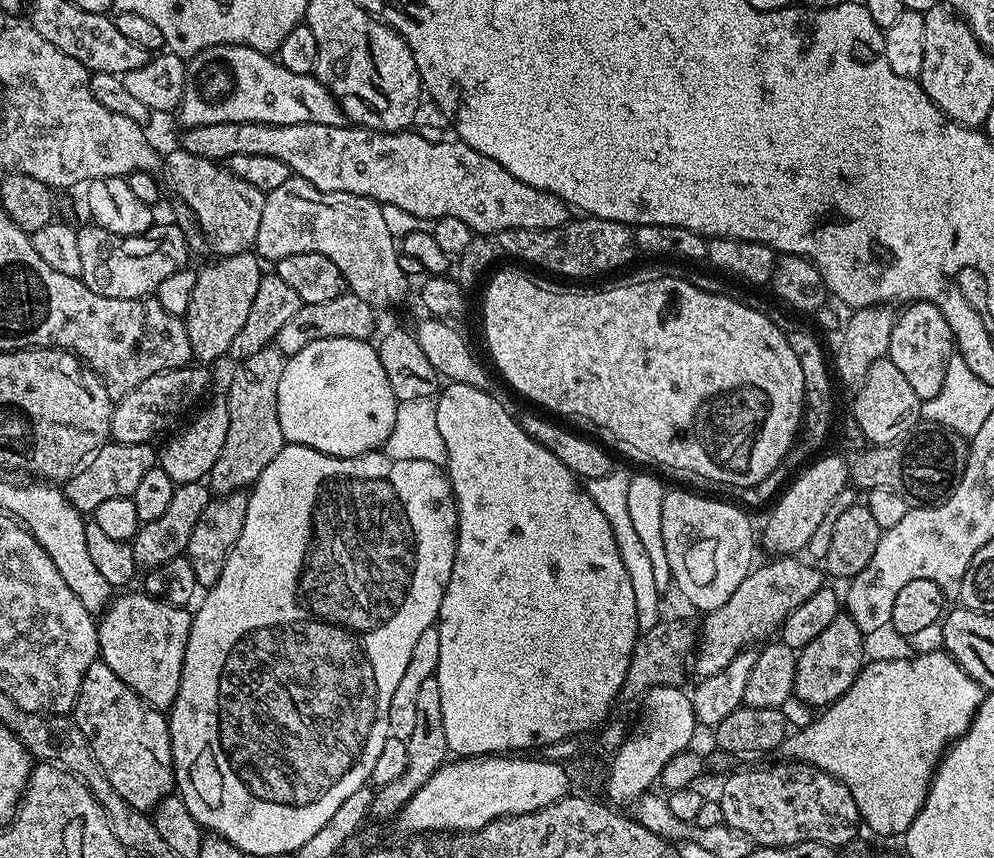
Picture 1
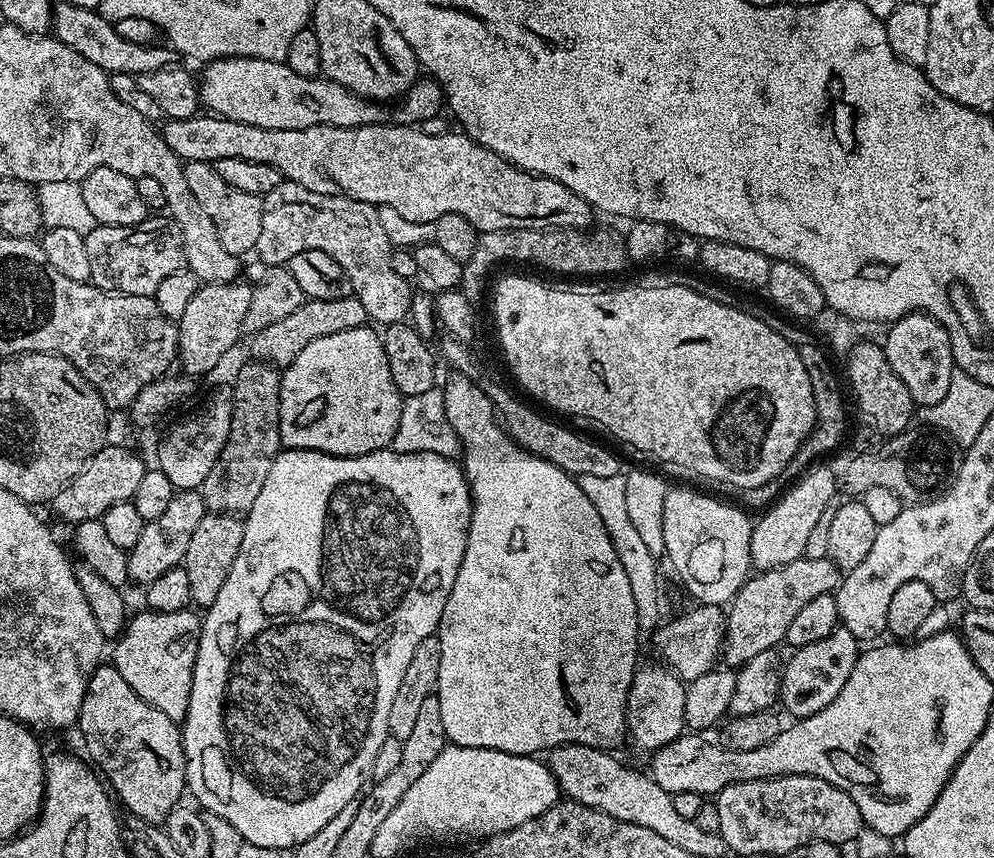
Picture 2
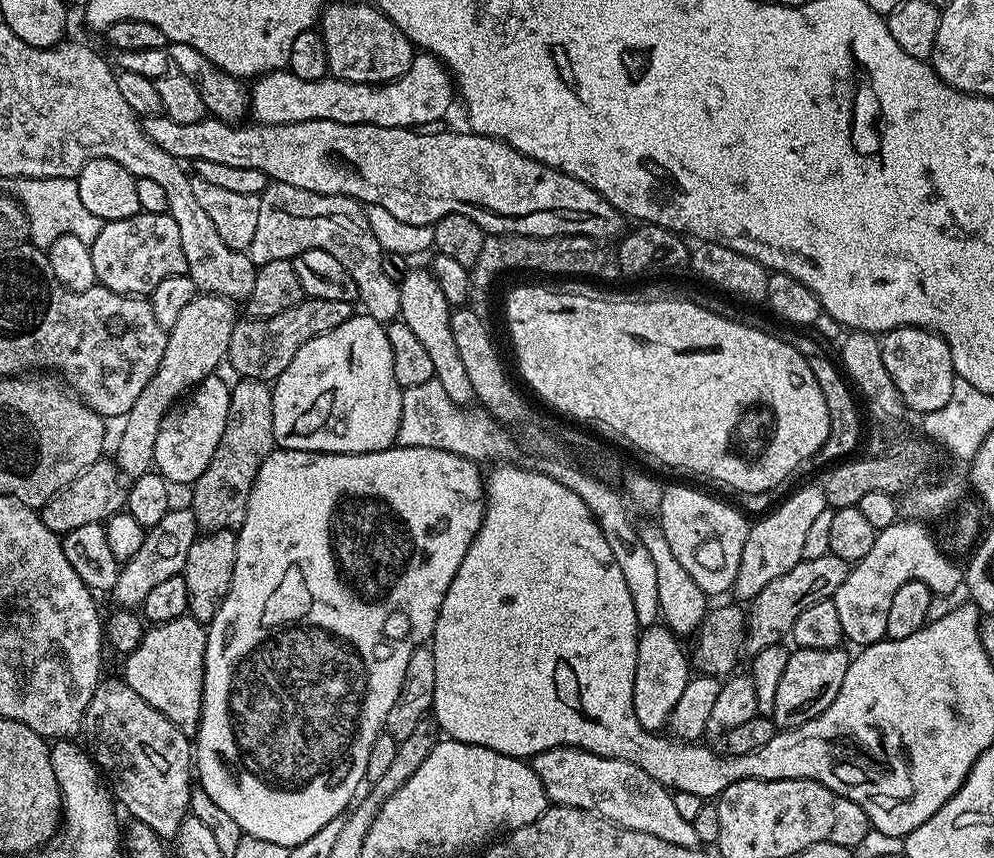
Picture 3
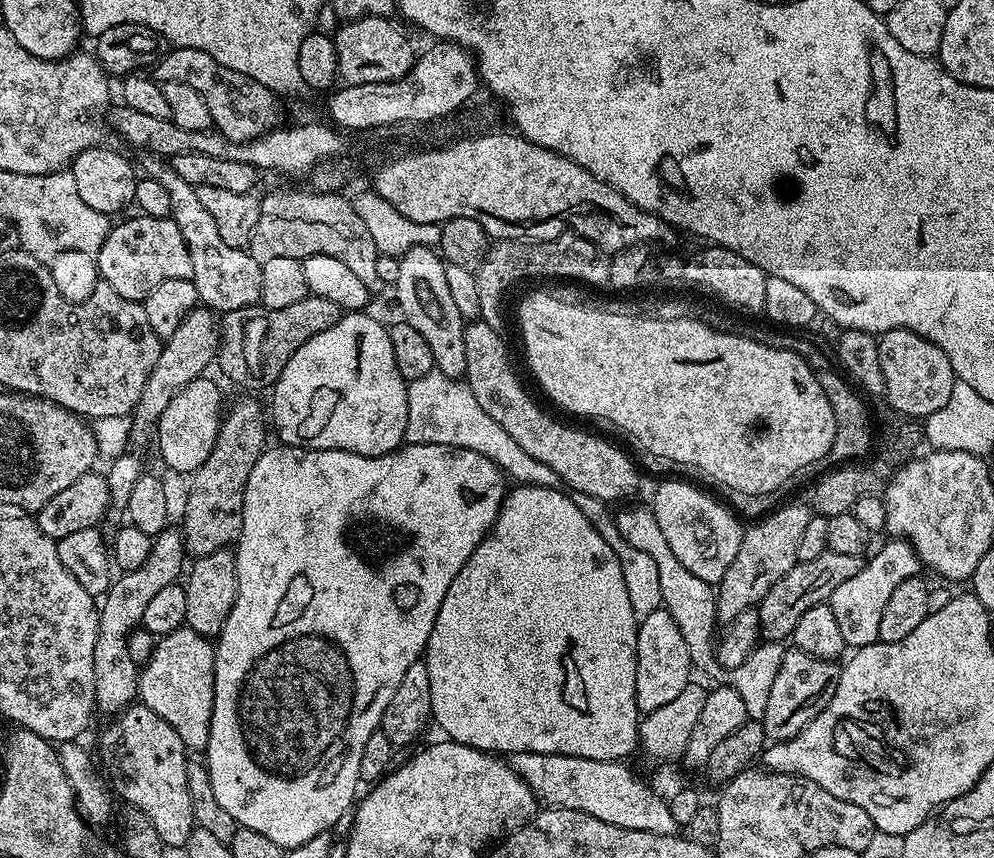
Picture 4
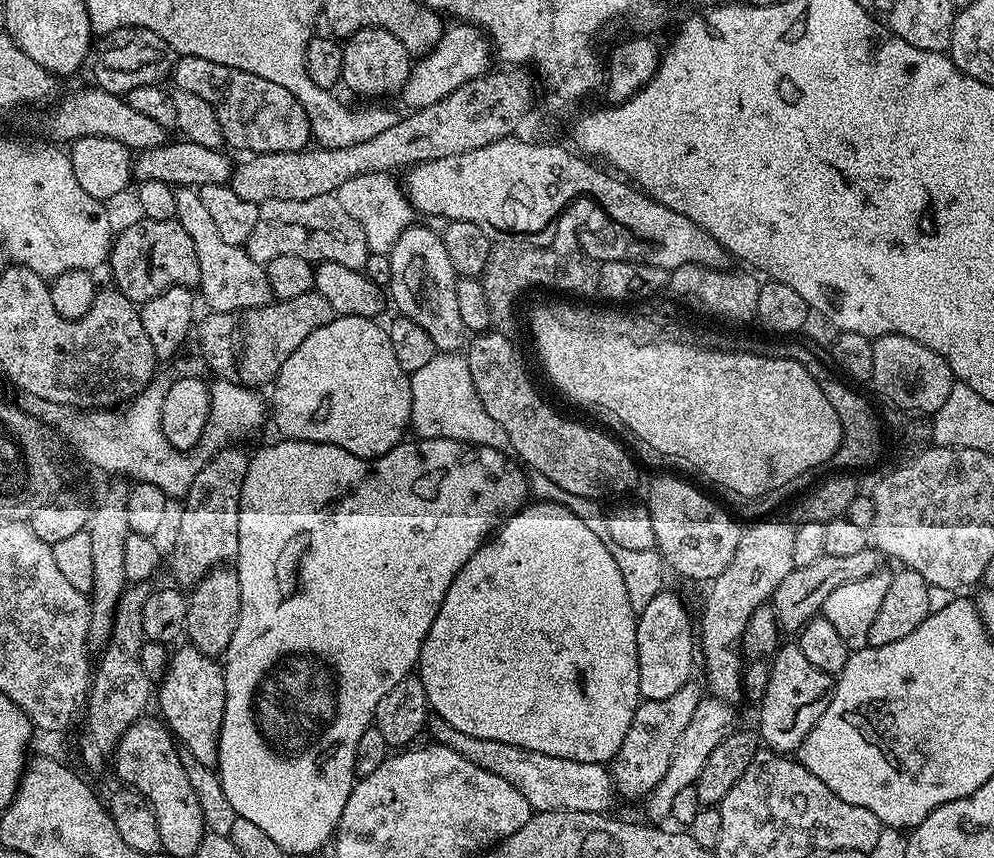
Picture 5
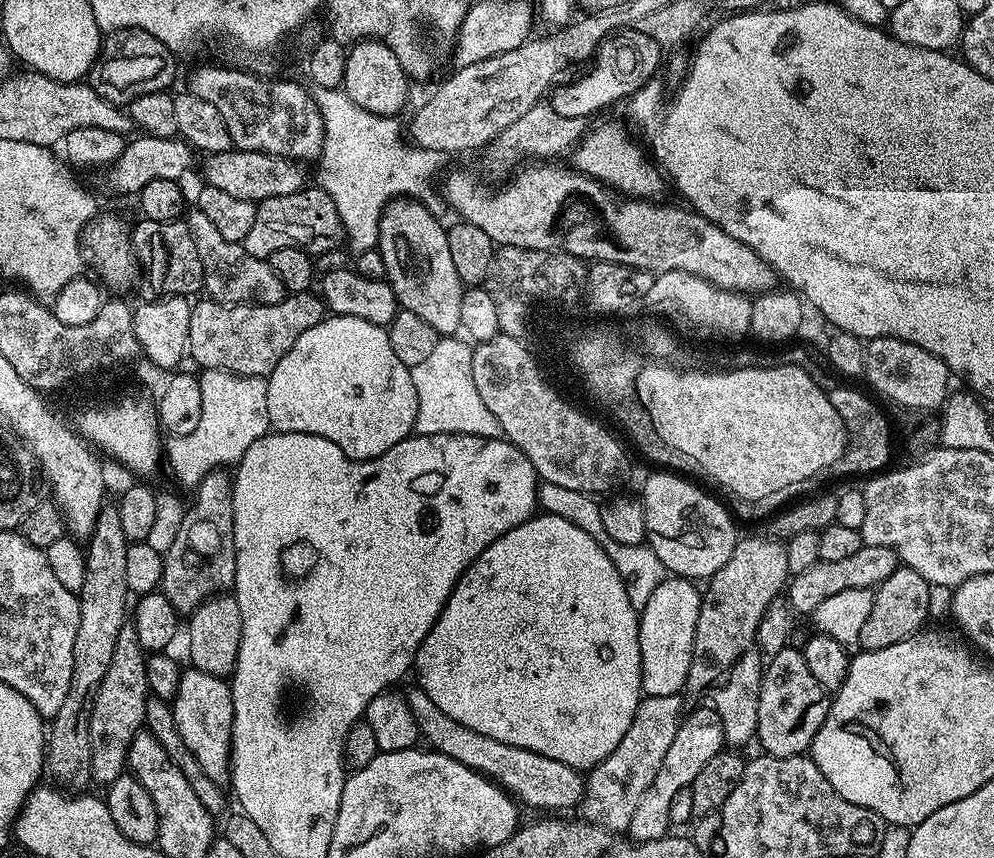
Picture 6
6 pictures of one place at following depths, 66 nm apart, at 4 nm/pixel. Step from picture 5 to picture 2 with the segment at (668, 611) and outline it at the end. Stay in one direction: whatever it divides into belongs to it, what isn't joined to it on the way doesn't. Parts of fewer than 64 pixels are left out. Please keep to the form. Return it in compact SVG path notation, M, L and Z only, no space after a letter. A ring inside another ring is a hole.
M663 663L637 667L628 695L628 732L630 740L645 754L664 748L678 737L685 735L686 684L671 668Z

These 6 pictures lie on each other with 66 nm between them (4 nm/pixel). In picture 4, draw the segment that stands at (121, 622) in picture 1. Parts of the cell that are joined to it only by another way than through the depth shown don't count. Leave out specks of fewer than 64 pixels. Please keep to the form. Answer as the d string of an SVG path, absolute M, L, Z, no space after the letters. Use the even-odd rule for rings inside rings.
M187 626L159 637L150 658L140 668L139 703L174 726L185 749L203 753L210 742L210 716L214 714L213 641Z

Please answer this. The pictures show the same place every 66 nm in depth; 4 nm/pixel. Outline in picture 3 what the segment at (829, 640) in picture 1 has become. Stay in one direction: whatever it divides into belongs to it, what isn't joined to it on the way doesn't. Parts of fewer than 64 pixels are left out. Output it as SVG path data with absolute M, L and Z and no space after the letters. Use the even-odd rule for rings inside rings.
M843 647L830 650L792 650L776 680L776 693L772 696L770 715L777 729L797 728L810 722L810 718L822 714L822 710L826 710L826 706L838 698L838 689L846 678L850 659L849 653L844 651Z

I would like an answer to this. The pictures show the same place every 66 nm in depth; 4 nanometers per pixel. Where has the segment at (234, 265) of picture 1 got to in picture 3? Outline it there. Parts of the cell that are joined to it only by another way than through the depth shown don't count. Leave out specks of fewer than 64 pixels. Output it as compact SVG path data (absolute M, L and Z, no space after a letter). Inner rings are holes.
M197 294L184 307L180 317L174 321L174 326L167 329L166 354L162 354L162 362L154 378L146 382L146 390L138 394L138 402L130 406L128 415L122 420L124 429L120 432L120 441L116 444L116 456L114 455L114 463L121 477L133 481L142 474L153 471L154 441L158 438L162 418L181 397L201 384L207 376L213 375L220 363L225 363L230 338L238 322L236 308L237 305L225 296Z

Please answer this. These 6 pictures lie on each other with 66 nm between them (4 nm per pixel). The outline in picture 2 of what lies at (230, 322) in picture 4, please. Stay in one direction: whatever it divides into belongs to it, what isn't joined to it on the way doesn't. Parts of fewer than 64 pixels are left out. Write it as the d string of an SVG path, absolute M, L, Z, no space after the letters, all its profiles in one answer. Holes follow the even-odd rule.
M355 294L329 300L305 299L304 304L298 306L298 310L294 310L294 314L273 322L271 326L266 326L266 330L251 333L251 359L283 370L294 362L294 358L298 358L298 354L302 354L302 350L306 350L306 346L310 346L310 342L318 338L327 338L329 334L342 334L342 330L363 328L368 323L366 306L362 306L362 302Z

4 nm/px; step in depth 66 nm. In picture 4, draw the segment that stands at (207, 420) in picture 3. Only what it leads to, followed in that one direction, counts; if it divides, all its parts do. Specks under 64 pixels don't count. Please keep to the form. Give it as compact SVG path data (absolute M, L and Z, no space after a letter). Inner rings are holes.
M207 375L190 382L162 410L162 418L154 433L154 441L160 447L160 456L164 464L172 472L191 474L210 458L210 450L214 450L214 442L218 438L218 430L222 419L220 412L220 388Z

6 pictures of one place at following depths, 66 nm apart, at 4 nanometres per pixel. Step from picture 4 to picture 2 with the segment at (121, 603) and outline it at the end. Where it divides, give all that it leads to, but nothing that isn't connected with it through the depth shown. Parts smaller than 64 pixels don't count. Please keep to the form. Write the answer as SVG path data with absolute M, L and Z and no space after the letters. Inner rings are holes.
M177 491L170 506L166 506L165 512L159 518L147 521L138 542L134 542L134 546L127 549L129 581L137 580L140 586L147 586L150 582L154 582L154 578L166 574L166 570L181 567L186 546L190 546L190 538L194 530L198 530L198 522L202 522L205 514L204 500L199 491Z

